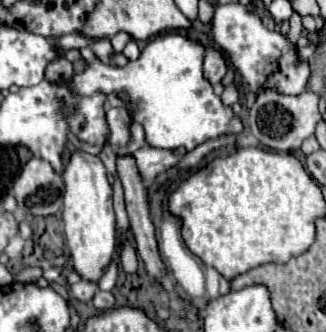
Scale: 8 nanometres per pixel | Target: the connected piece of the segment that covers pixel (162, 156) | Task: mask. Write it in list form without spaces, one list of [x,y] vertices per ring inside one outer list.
[[[140,147],[132,153],[136,159],[136,167],[140,173],[140,179],[148,185],[156,175],[166,171],[168,167],[176,165],[184,157],[184,149],[168,151],[168,149],[154,149],[154,147]]]

